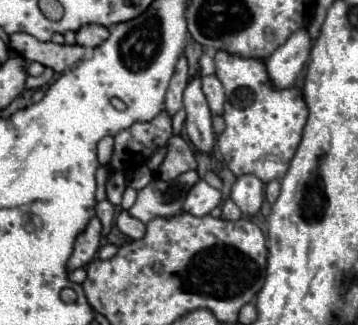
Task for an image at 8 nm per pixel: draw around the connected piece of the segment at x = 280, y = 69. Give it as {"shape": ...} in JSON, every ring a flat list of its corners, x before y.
{"shape":[[300,28,286,40,286,44,278,46,272,52,272,56,266,60,266,68,276,88,290,88,294,84,296,76,310,56,310,48,312,38,306,28]]}

